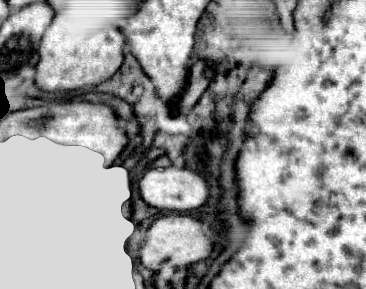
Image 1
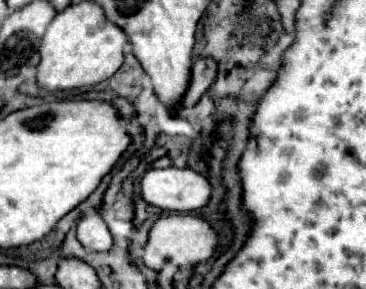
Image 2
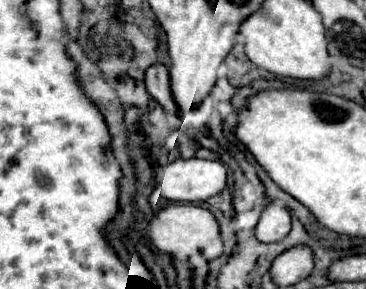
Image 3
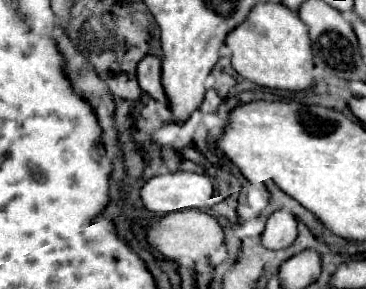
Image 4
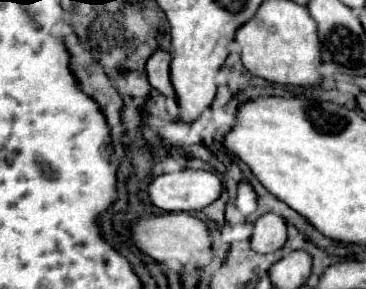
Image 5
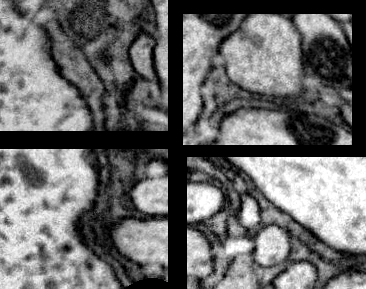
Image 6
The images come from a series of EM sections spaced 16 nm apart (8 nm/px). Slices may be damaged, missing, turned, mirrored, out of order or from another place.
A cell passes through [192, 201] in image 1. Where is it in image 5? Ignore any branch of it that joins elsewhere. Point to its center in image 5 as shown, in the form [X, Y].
[189, 190]

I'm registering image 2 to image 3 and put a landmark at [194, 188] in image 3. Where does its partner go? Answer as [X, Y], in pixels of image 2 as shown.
[174, 197]

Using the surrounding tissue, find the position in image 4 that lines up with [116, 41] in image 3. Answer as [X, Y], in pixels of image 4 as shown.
[109, 35]

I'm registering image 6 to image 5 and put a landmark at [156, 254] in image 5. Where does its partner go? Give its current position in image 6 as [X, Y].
[140, 258]

